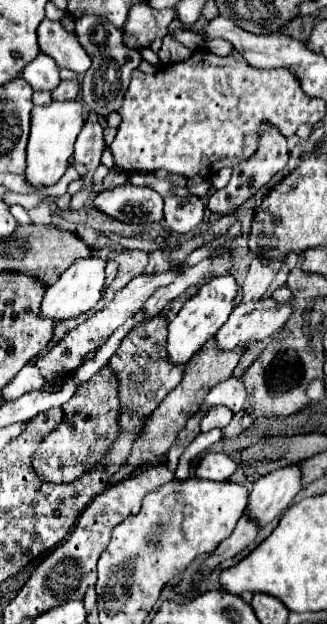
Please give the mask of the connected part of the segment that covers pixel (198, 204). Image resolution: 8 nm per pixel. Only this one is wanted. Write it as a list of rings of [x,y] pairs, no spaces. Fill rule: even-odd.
[[[129,174],[129,182],[137,186],[149,186],[157,190],[165,200],[165,222],[175,232],[189,232],[201,220],[205,212],[205,204],[199,196],[193,196],[187,188],[175,185],[169,180],[161,180],[155,174]]]

